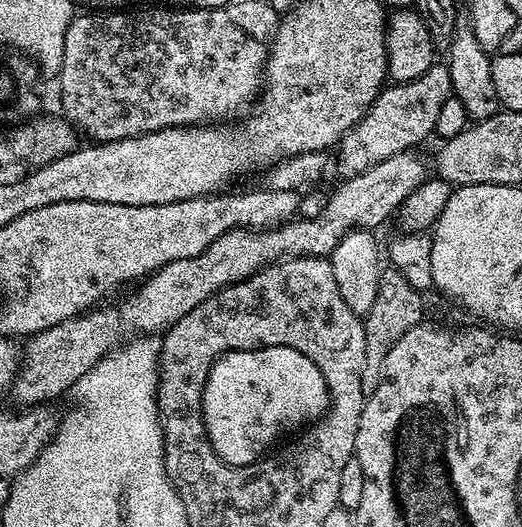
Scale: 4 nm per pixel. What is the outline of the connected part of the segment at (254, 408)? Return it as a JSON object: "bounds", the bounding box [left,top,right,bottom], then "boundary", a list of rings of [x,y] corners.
{"bounds":[200,347,329,467],"boundary":[[[259,347],[253,351],[228,351],[217,359],[208,374],[200,408],[204,414],[204,434],[216,456],[231,467],[245,467],[257,462],[269,450],[267,447],[287,431],[319,421],[329,402],[326,381],[310,357],[289,347]]]}

